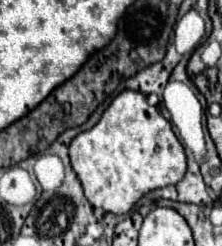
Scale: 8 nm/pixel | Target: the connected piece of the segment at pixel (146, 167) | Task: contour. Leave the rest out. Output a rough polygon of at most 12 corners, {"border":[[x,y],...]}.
{"border":[[116,95],[72,139],[86,199],[114,215],[186,175],[146,95]]}

